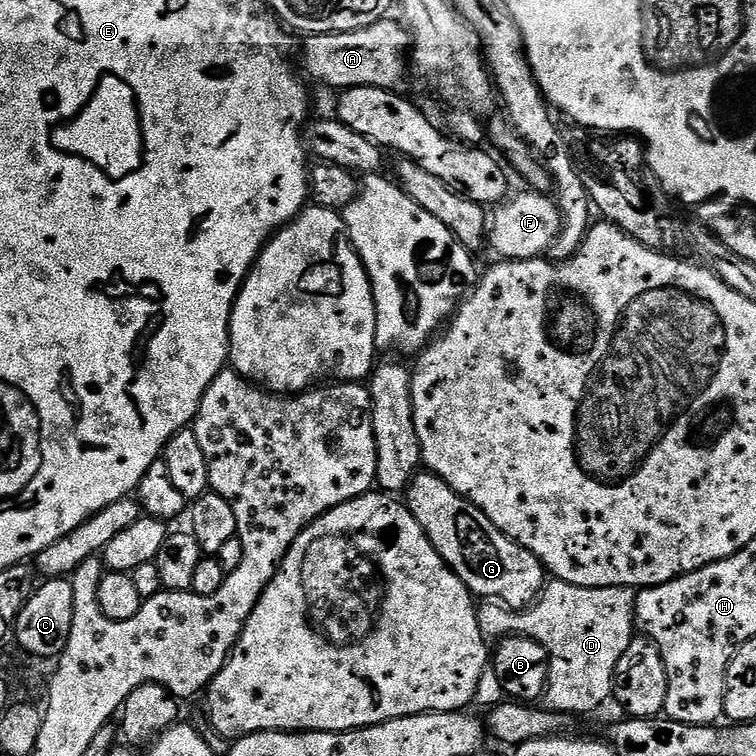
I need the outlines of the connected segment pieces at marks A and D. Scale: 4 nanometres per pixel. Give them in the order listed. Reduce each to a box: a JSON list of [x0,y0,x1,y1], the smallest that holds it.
[[304,18,410,90],[476,578,636,712]]

